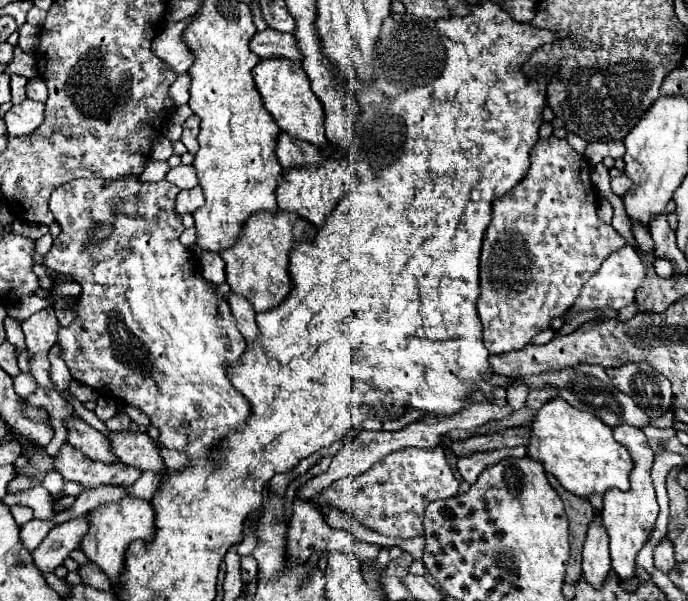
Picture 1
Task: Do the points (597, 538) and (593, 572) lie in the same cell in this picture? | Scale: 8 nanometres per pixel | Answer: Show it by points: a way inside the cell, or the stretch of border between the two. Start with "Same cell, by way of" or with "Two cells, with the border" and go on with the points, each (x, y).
Same cell, by way of (594, 572)

